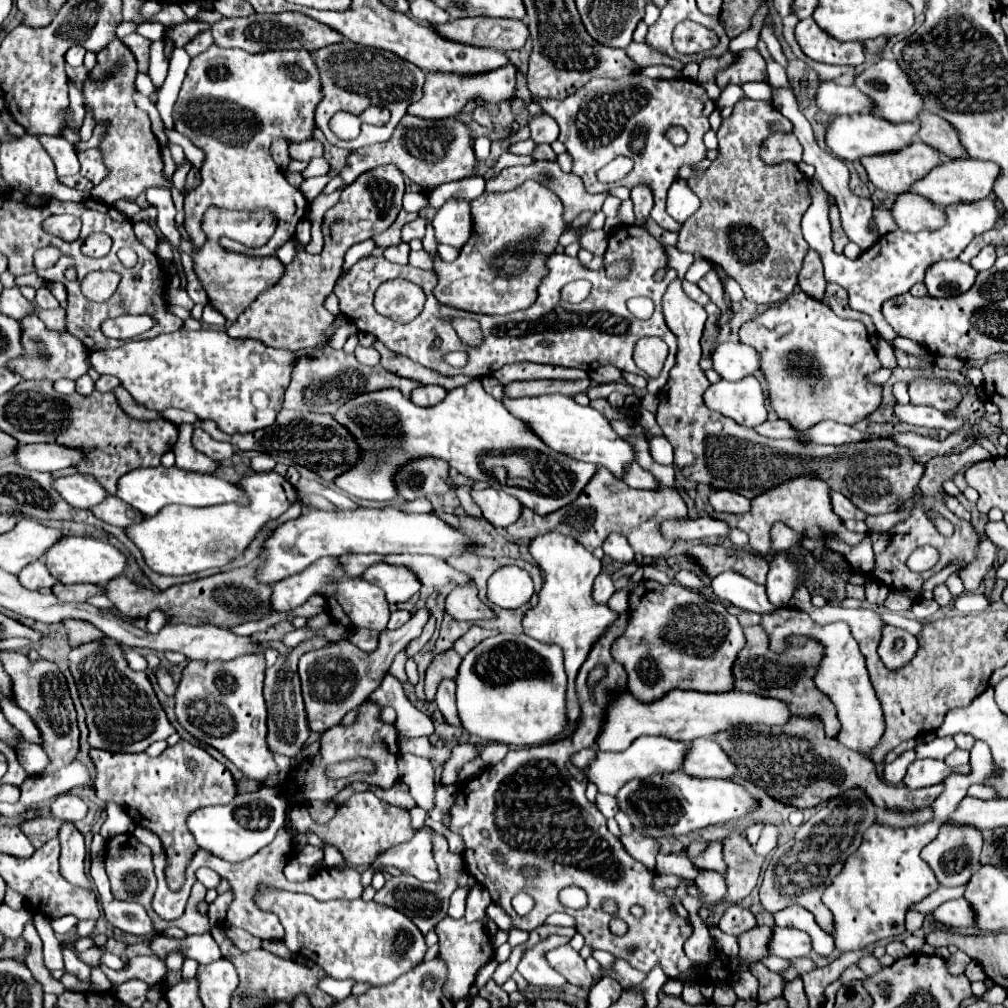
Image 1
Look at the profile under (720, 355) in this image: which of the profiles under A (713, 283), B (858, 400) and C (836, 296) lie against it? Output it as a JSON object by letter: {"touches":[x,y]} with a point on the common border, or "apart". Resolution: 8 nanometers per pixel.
{"A":"apart","B":{"touches":[756,352]},"C":"apart"}

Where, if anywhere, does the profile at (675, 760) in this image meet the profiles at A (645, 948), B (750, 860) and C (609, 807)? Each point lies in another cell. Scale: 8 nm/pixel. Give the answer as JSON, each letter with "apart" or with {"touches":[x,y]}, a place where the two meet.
{"A":{"touches":[585,776]},"B":"apart","C":{"touches":[607,794]}}

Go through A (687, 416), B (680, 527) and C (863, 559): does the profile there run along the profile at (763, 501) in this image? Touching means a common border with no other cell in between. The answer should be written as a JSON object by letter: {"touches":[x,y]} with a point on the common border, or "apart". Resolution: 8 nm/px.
{"A":{"touches":[792,479]},"B":{"touches":[723,521]},"C":{"touches":[846,543]}}

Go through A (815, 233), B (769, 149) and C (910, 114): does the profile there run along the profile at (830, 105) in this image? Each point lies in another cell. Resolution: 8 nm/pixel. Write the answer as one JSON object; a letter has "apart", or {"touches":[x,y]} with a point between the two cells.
{"A":"apart","B":"apart","C":{"touches":[866,95]}}

